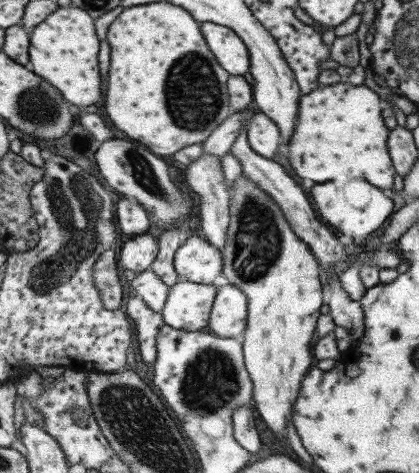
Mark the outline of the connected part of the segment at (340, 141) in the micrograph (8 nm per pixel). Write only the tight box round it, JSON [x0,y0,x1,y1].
[288,82,394,187]

